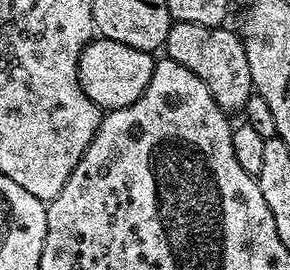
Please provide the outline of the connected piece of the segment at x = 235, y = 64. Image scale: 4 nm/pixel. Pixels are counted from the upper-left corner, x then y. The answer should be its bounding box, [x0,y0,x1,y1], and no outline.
[164,22,255,113]

